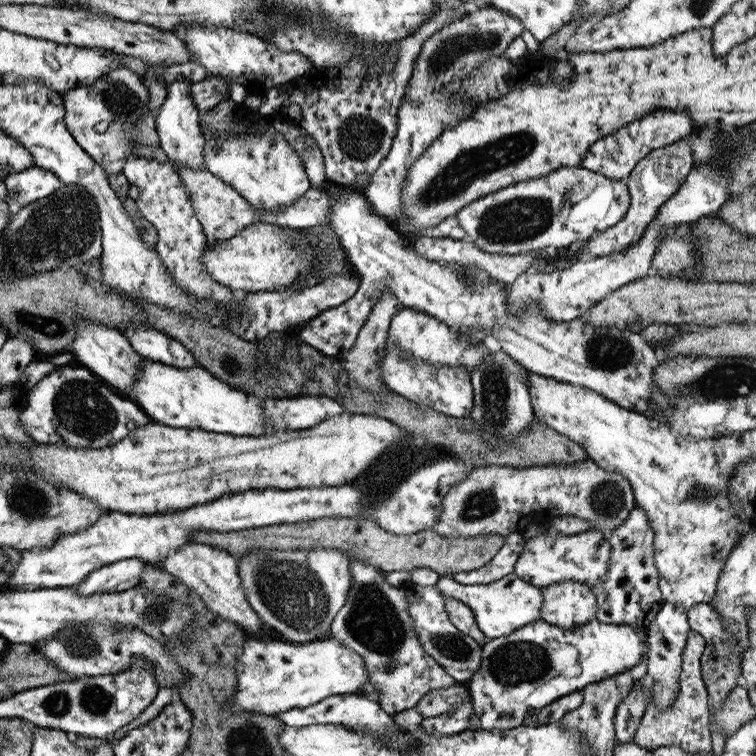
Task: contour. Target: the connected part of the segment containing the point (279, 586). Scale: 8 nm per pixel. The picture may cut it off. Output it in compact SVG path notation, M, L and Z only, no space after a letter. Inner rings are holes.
M245 546L244 554L238 558L237 571L241 578L242 590L245 592L246 600L249 600L250 606L256 611L256 614L261 618L264 624L274 628L281 638L293 643L310 642L322 637L327 637L331 634L331 624L335 619L337 612L344 606L346 602L349 588L353 585L351 582L351 574L349 571L349 558L341 550L335 548L314 547L311 549L295 550L280 550L280 549L252 549Z

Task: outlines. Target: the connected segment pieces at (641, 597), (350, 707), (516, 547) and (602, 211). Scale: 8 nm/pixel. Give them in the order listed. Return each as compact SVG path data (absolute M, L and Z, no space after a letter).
M635 500L628 518L610 532L611 557L606 578L593 590L597 598L598 620L606 624L633 626L646 642L654 617L666 603L659 589L659 570L653 559L654 539L654 531L645 510Z
M359 694L330 696L307 708L292 708L286 712L278 712L275 718L291 727L305 727L313 724L344 724L350 728L350 731L356 731L356 733L386 737L392 741L392 745L396 743L396 747L400 747L400 749L412 745L410 734L398 732L399 726L393 721L392 715L386 713L379 703L361 697Z
M518 529L505 537L504 544L486 565L471 571L455 572L450 576L456 582L466 586L490 584L514 572L516 559L520 556L525 542L525 538L521 535L520 529Z
M564 166L546 176L525 180L499 192L487 194L458 211L456 218L466 232L467 239L472 240L479 250L494 255L512 255L584 243L616 226L626 216L632 201L626 179L612 179L582 166Z

